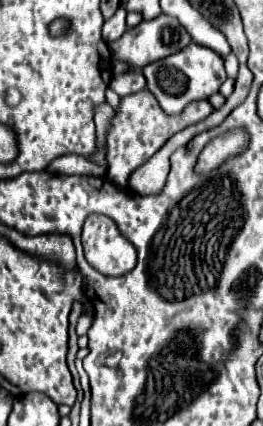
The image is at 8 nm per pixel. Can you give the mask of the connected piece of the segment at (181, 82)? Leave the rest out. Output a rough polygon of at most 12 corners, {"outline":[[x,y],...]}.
{"outline":[[190,43],[146,65],[170,115],[226,81],[222,57]]}

